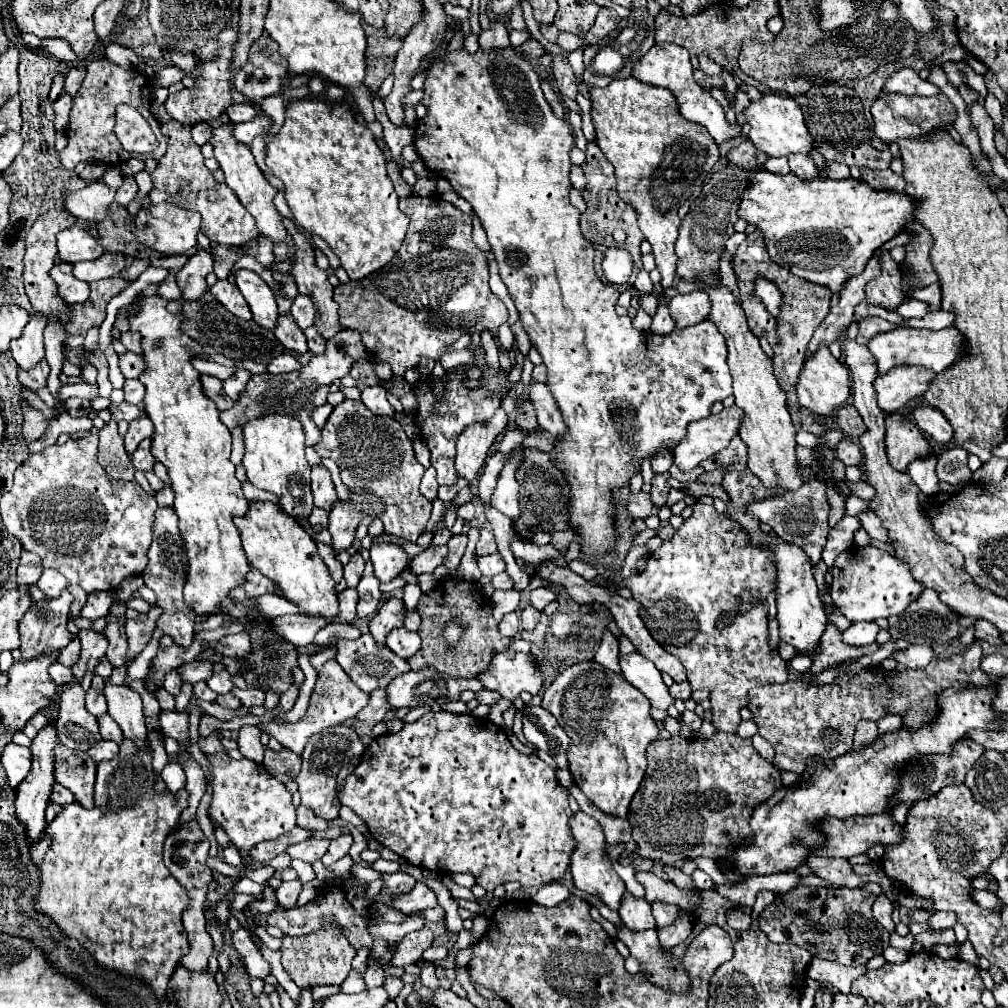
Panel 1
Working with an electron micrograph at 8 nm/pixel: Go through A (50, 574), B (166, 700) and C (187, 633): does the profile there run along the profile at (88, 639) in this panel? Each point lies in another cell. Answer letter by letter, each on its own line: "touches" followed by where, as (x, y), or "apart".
A: apart
B: apart
C: apart

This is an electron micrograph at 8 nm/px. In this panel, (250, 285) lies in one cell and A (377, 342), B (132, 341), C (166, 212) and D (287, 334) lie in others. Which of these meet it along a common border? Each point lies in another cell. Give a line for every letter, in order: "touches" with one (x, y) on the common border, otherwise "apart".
A: apart
B: apart
C: apart
D: touches (275, 324)

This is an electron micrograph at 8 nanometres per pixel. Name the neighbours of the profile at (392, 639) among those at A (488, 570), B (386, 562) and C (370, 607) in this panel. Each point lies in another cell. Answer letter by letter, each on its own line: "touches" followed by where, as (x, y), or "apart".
A: apart
B: apart
C: apart

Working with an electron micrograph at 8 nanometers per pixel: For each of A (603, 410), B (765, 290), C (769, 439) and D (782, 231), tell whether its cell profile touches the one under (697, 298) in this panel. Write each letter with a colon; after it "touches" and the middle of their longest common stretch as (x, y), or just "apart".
A: touches (691, 325)
B: apart
C: touches (705, 293)
D: apart

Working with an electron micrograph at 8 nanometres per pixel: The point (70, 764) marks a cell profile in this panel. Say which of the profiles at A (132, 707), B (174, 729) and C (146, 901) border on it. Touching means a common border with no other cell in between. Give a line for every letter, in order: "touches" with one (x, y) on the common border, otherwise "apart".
A: apart
B: apart
C: touches (93, 793)

